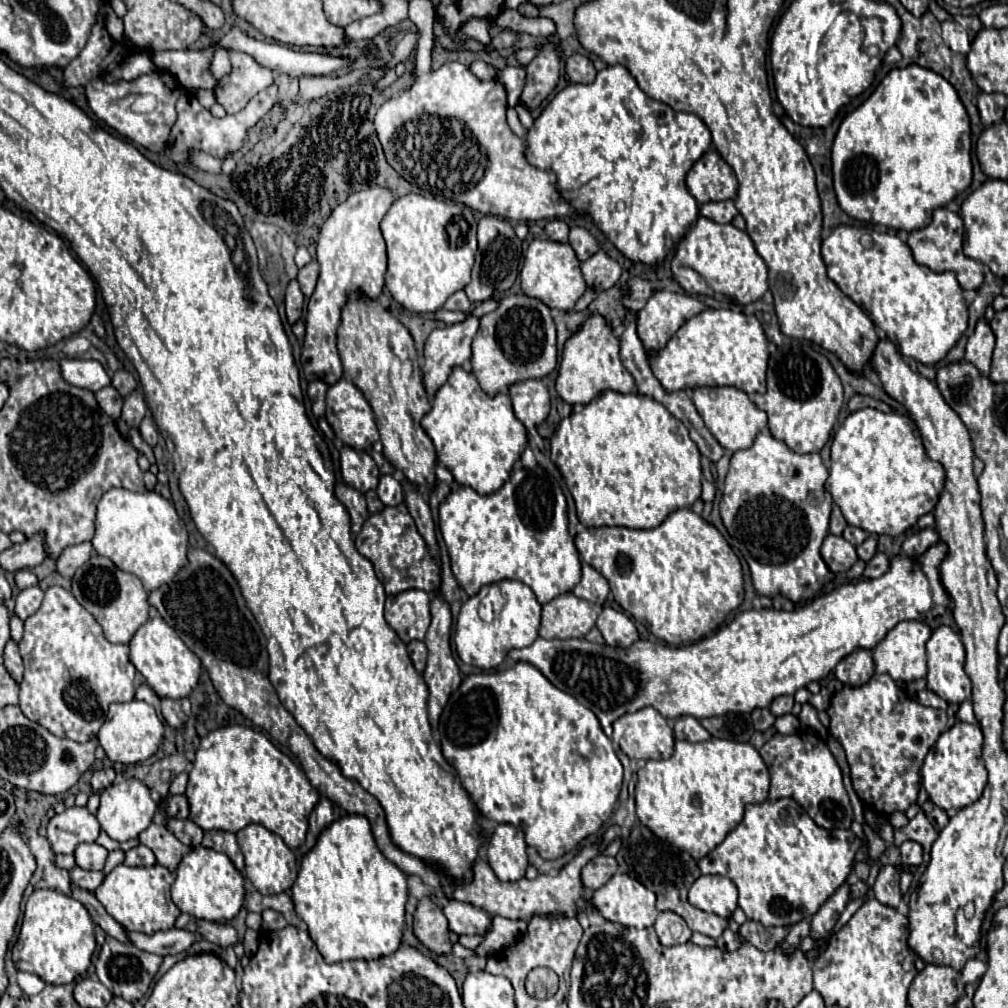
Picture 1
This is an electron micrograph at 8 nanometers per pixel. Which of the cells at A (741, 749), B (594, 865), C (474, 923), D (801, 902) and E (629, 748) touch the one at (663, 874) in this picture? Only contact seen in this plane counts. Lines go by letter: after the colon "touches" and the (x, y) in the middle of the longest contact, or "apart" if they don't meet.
A: touches (668, 841)
B: touches (617, 863)
C: apart
D: touches (698, 867)
E: apart

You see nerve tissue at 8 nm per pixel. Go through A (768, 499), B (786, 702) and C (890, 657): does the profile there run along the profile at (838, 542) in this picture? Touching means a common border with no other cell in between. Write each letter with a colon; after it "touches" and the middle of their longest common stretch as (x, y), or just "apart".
A: touches (823, 558)
B: apart
C: apart

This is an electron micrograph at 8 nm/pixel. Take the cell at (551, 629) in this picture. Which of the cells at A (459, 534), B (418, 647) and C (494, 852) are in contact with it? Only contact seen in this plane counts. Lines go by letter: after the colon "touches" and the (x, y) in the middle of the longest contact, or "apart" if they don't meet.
A: touches (555, 597)
B: apart
C: apart

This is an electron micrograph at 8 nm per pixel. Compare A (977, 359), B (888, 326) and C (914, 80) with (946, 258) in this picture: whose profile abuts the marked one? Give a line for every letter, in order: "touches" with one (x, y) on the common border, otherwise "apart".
A: apart
B: touches (932, 269)
C: touches (929, 222)

